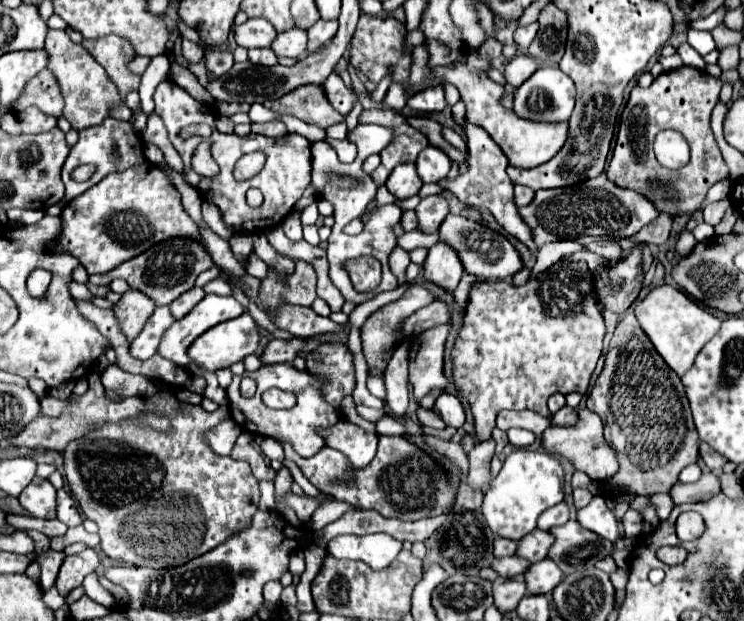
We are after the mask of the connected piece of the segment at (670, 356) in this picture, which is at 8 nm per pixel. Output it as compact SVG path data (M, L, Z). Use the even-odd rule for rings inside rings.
M670 285L652 289L648 297L636 305L634 313L640 327L646 331L646 335L654 343L656 351L662 355L668 367L676 371L680 377L694 365L694 359L700 353L700 349L720 331L720 325L722 325L718 317L714 317L712 313L696 305L692 299L688 299L680 289Z

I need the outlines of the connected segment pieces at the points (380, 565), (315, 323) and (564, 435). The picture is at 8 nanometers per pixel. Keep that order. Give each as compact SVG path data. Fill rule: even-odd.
M386 533L340 535L328 541L326 549L336 559L356 559L372 569L386 569L400 553L402 543Z
M284 305L274 321L278 329L288 331L300 339L312 339L316 335L344 331L344 325L336 325L328 317L320 317L312 309L294 307L294 305Z
M586 407L580 409L578 415L580 415L580 421L574 427L556 427L556 425L552 425L548 431L544 431L542 433L542 445L546 447L546 451L570 459L574 463L574 467L578 471L584 471L590 479L606 481L618 471L618 459L616 459L612 447L604 441L602 419Z

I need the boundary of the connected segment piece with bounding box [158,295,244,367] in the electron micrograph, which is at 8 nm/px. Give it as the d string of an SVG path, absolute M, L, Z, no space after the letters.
M208 295L186 317L178 319L176 325L168 329L158 347L158 353L176 365L194 365L194 361L188 357L188 347L196 341L196 337L206 333L210 327L234 319L242 313L244 307L234 297Z

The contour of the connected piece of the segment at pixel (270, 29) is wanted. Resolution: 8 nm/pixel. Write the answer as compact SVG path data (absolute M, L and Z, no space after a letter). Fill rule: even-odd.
M262 17L258 19L248 19L246 23L236 27L236 43L252 49L252 47L270 47L272 41L276 39L278 31L274 29L274 25Z

